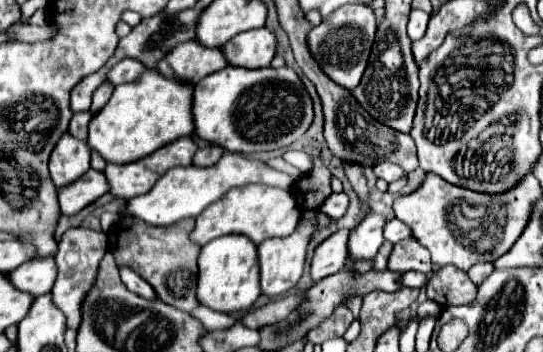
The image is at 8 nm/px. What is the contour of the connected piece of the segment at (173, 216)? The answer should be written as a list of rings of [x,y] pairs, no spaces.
[[[225,152],[221,160],[209,168],[199,168],[199,166],[187,166],[187,168],[173,168],[169,170],[163,178],[157,180],[157,184],[143,196],[131,198],[127,202],[127,214],[145,220],[151,226],[171,226],[183,218],[195,218],[199,216],[209,204],[217,202],[227,190],[233,186],[243,186],[243,184],[267,184],[267,186],[279,186],[283,190],[291,190],[293,178],[287,176],[285,172],[273,170],[261,160],[245,158],[235,152]]]

